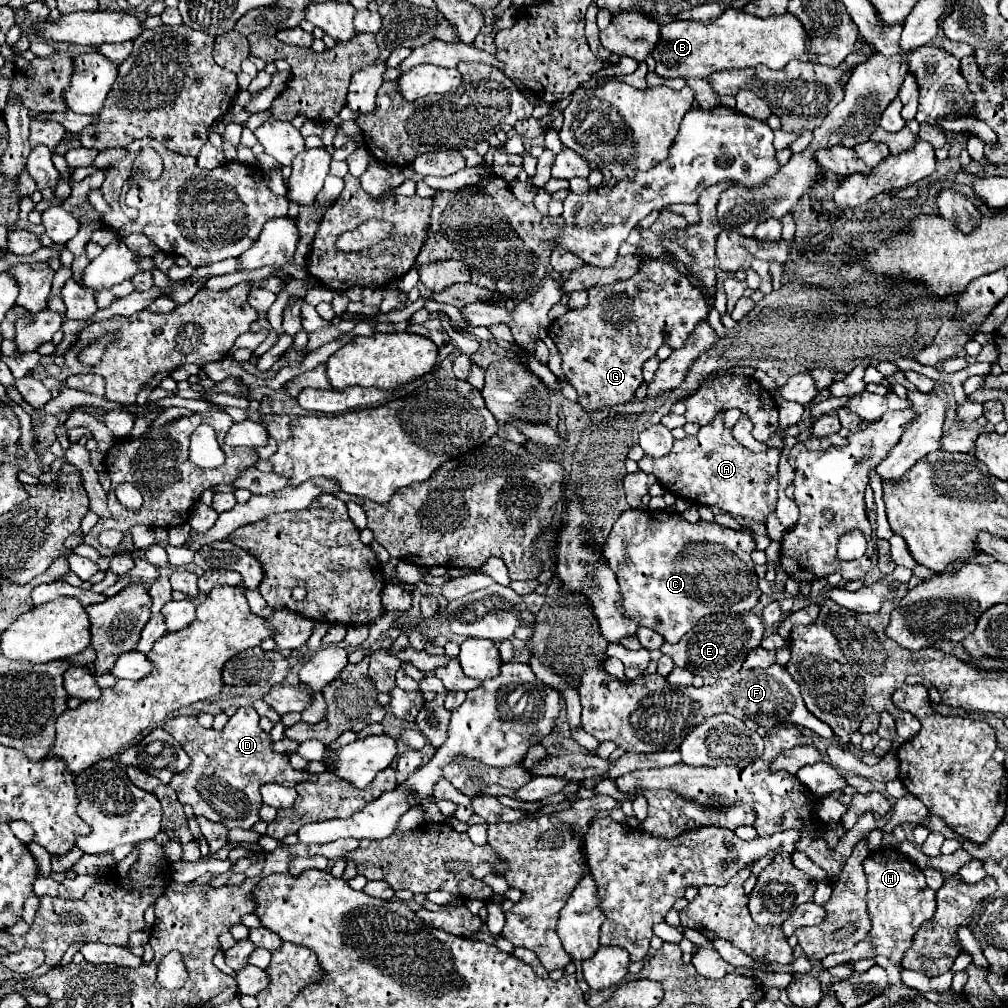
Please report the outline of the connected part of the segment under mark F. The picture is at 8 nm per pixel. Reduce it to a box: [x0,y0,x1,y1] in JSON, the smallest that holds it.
[579,663,835,753]

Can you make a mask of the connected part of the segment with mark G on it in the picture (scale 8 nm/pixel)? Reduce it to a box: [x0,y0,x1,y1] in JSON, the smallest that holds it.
[547,259,709,411]

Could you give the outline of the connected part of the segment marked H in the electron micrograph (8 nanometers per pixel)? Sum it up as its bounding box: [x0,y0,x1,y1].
[821,849,936,967]

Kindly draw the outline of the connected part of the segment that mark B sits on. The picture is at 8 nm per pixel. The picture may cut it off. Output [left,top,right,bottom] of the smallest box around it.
[653,9,815,77]

